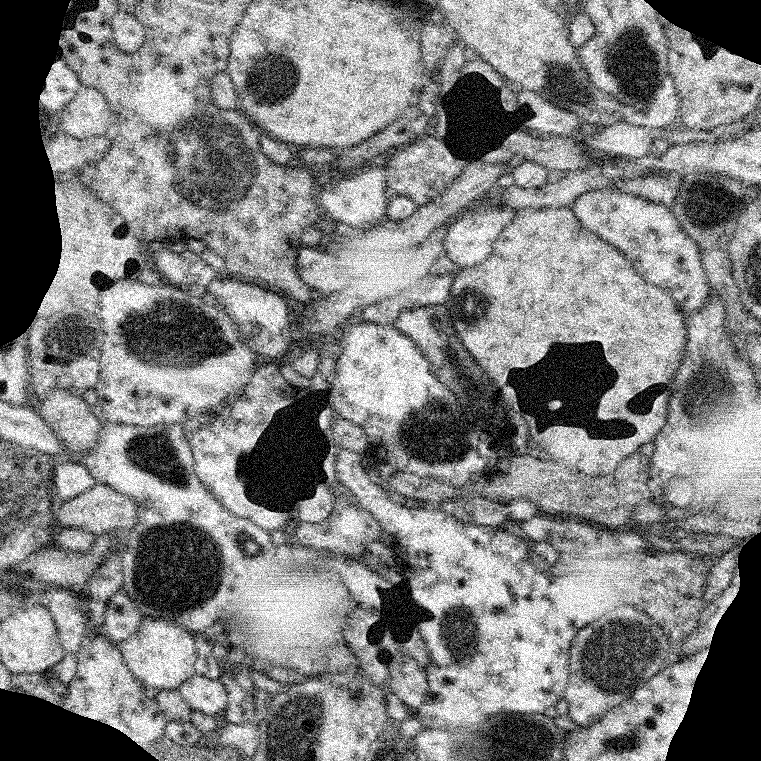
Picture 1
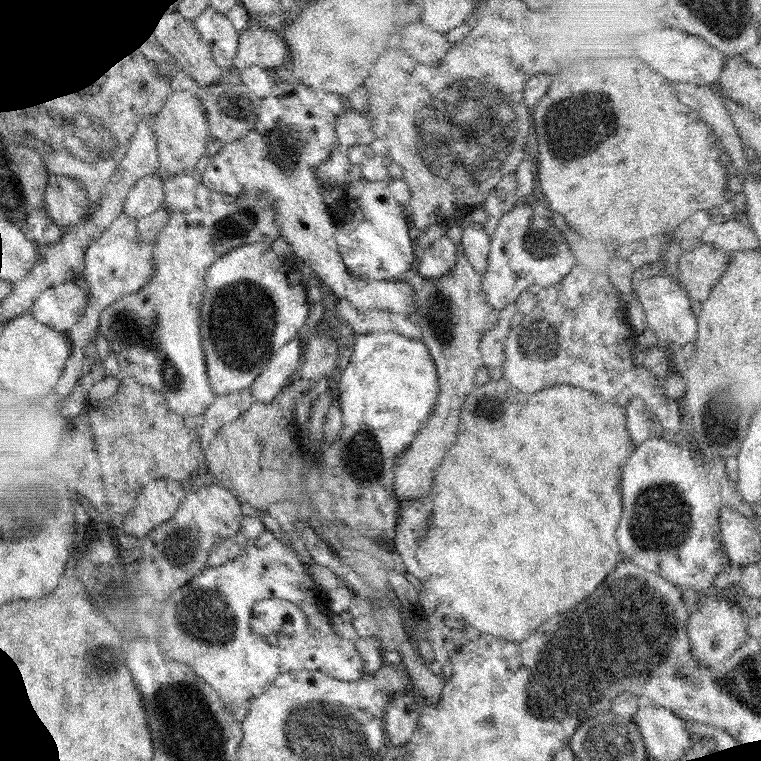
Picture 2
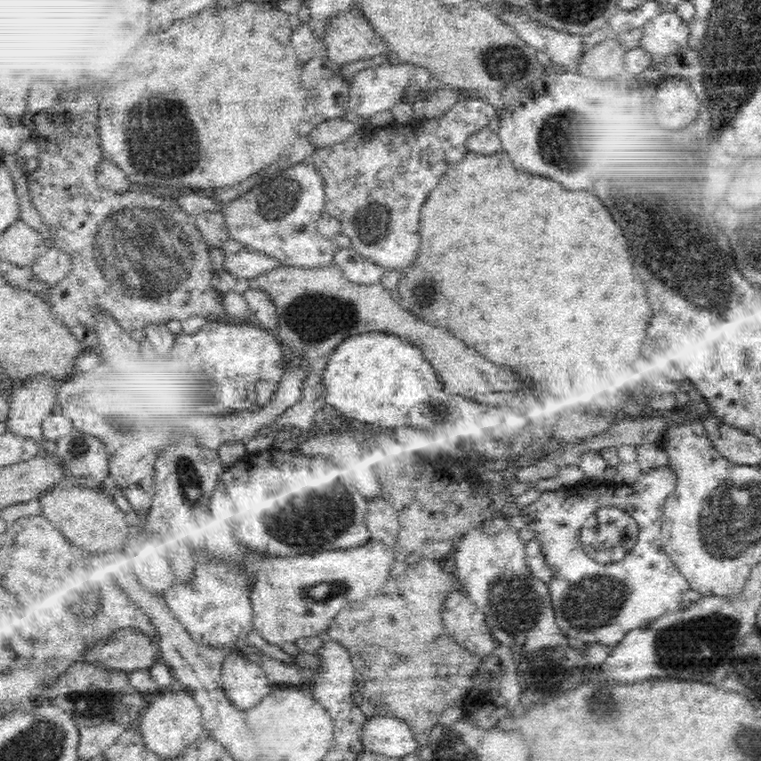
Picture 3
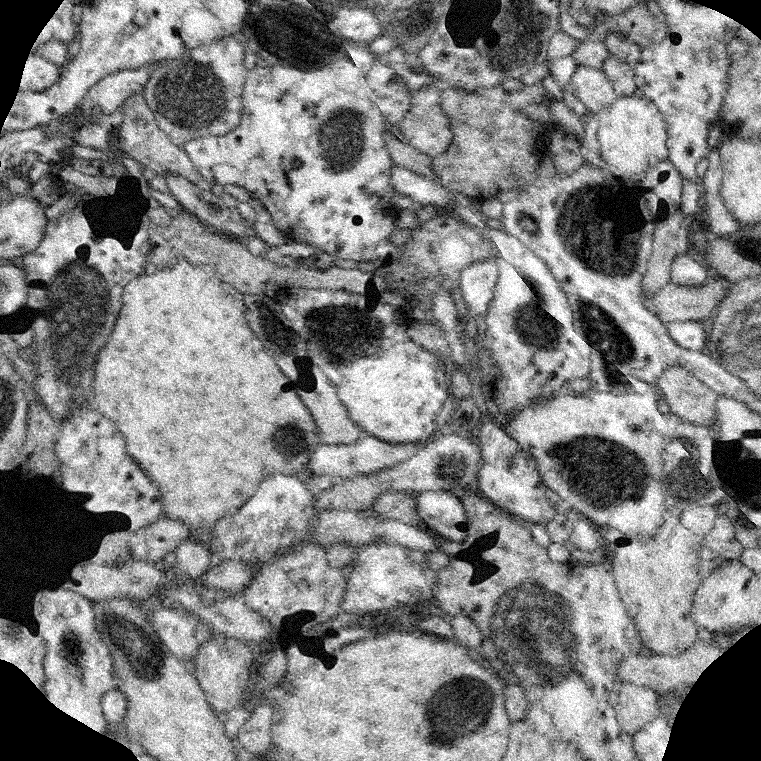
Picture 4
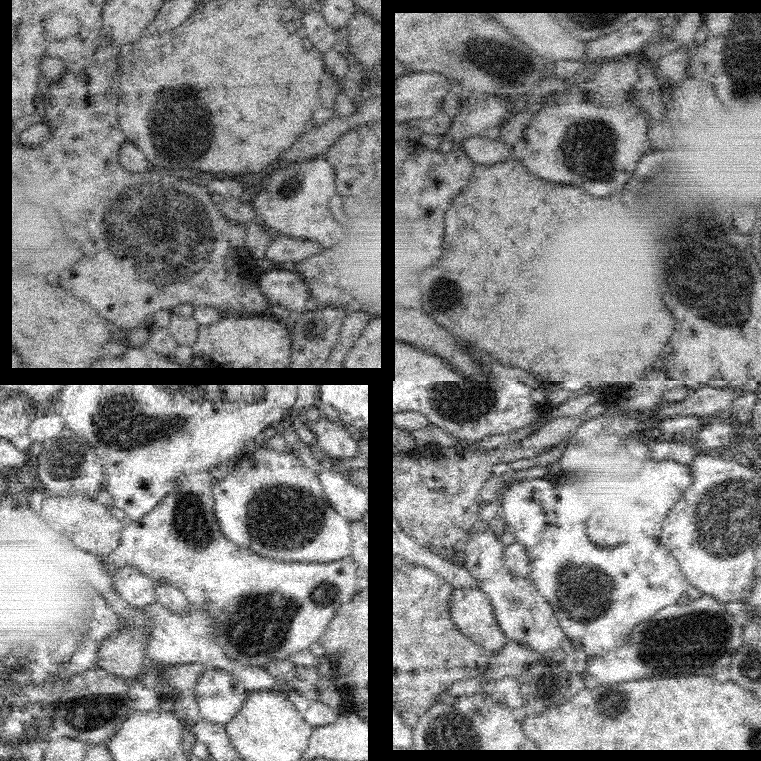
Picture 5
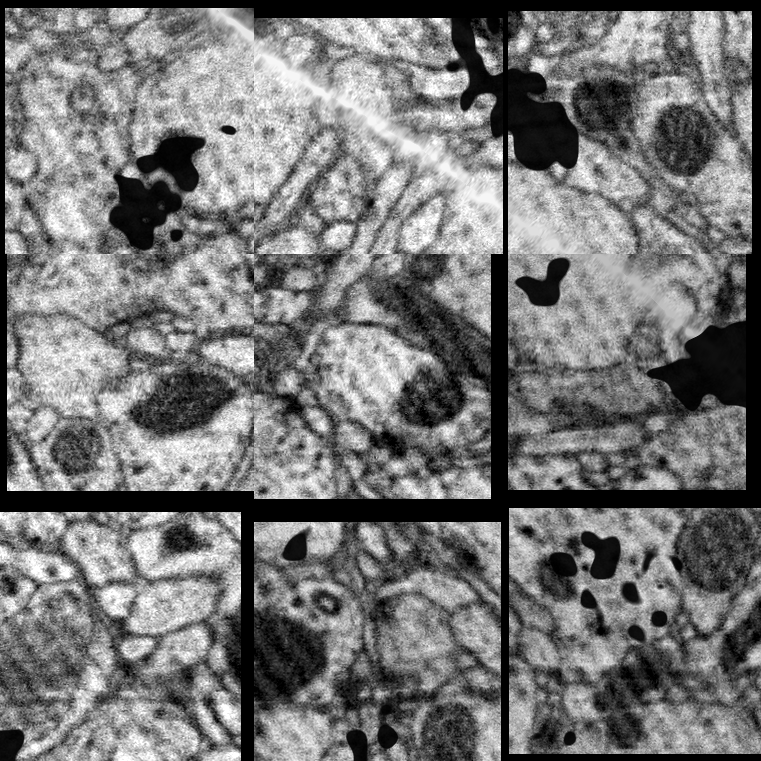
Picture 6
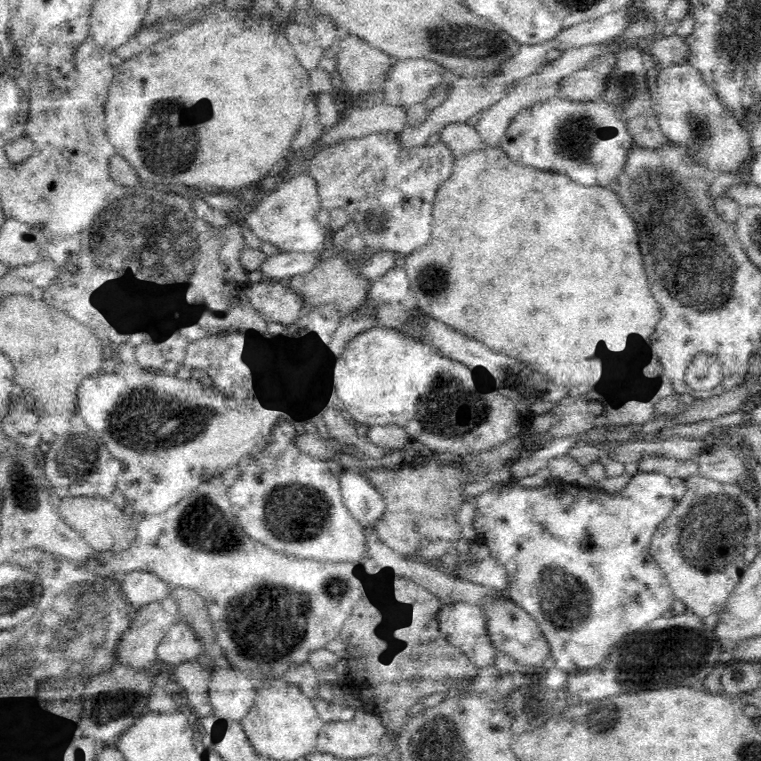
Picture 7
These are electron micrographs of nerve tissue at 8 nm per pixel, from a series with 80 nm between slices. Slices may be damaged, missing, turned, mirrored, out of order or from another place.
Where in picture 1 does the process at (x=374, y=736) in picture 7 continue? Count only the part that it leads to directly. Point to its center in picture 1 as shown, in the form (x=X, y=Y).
(x=209, y=696)

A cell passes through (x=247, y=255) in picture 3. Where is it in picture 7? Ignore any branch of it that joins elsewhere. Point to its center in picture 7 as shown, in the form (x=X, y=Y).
(x=281, y=266)

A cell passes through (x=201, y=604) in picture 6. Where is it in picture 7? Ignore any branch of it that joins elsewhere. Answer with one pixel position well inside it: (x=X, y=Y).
(x=138, y=649)

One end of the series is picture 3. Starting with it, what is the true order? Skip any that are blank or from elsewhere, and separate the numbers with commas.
3, 2, 5, 7, 4, 1, 6

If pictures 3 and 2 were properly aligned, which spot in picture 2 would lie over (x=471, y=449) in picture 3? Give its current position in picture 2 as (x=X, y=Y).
(x=315, y=485)

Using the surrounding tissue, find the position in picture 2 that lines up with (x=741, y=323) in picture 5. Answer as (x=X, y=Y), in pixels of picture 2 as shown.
(x=530, y=710)

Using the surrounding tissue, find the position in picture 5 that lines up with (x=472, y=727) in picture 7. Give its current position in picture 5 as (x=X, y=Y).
(x=484, y=716)

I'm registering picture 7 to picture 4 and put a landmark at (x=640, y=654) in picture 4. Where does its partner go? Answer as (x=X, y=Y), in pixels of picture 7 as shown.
(x=34, y=293)

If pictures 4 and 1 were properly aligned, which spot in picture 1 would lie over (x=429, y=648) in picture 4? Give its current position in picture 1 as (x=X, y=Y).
(x=311, y=135)

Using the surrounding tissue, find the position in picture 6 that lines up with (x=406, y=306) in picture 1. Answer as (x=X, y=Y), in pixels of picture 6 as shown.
(x=367, y=297)

